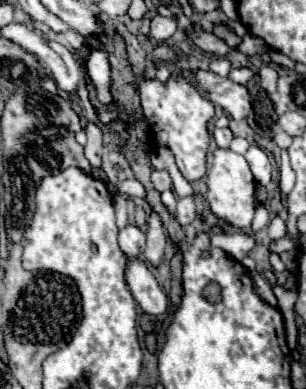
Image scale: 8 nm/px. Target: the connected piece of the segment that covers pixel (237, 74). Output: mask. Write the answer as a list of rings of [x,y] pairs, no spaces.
[[[231,69],[231,73],[229,73],[229,79],[239,85],[245,85],[251,77],[253,77],[251,69]]]

